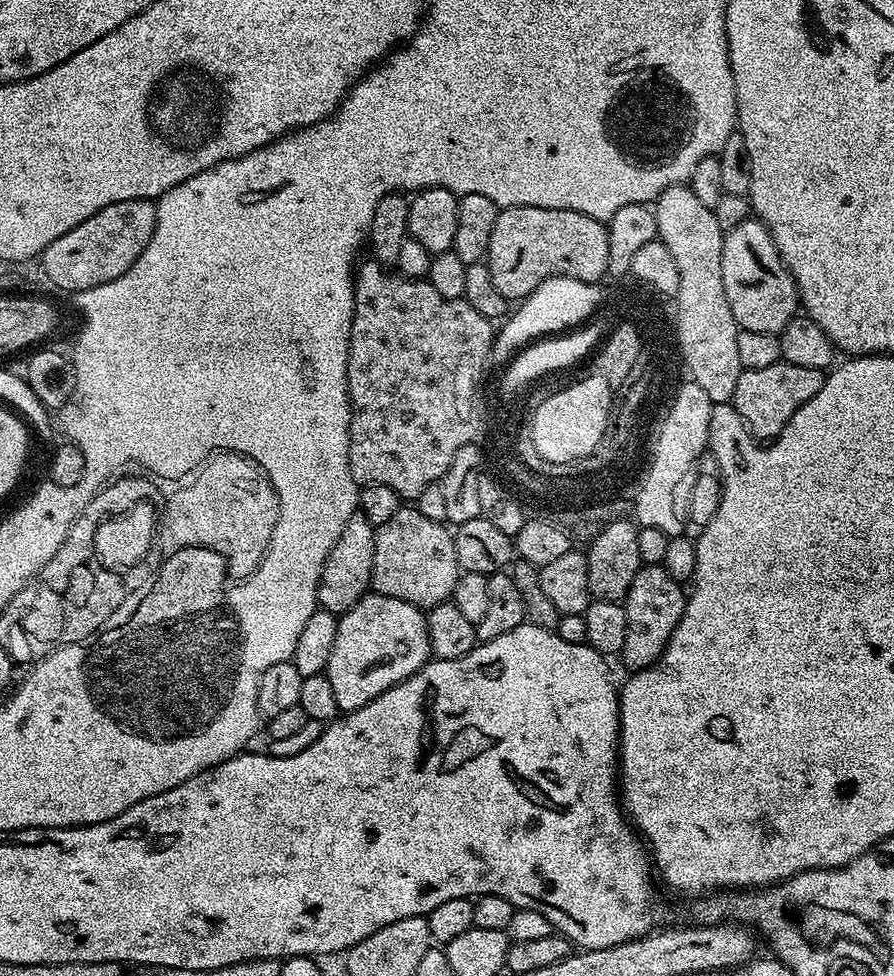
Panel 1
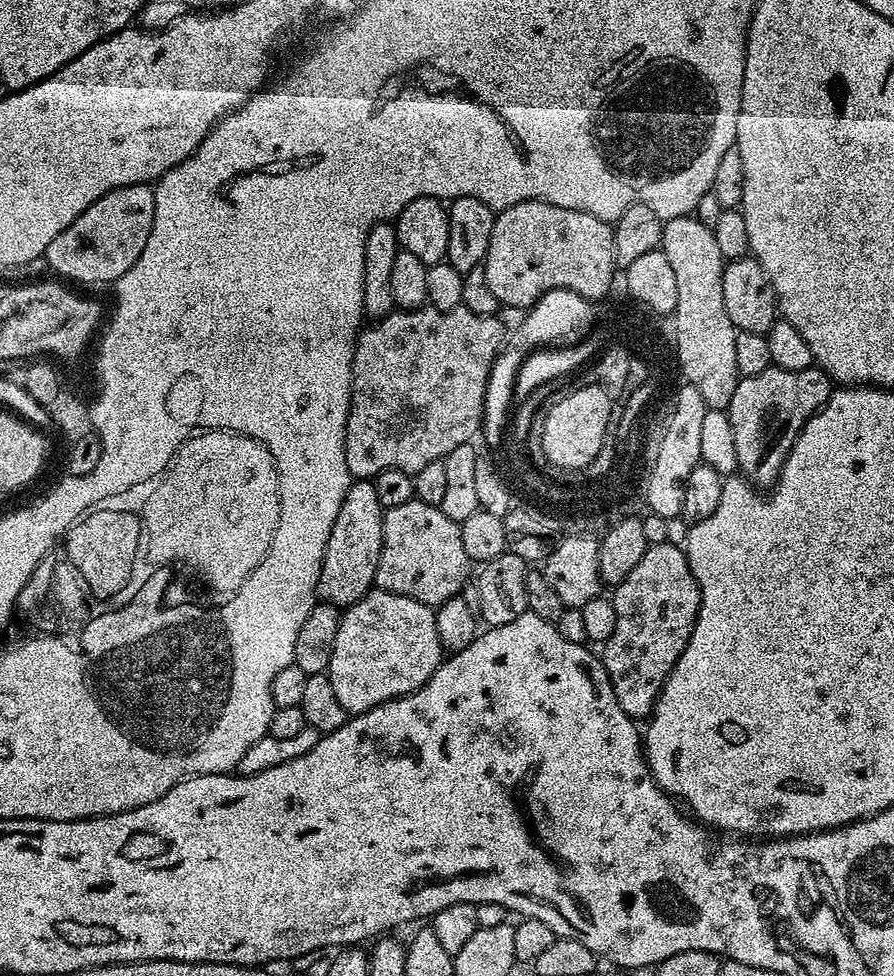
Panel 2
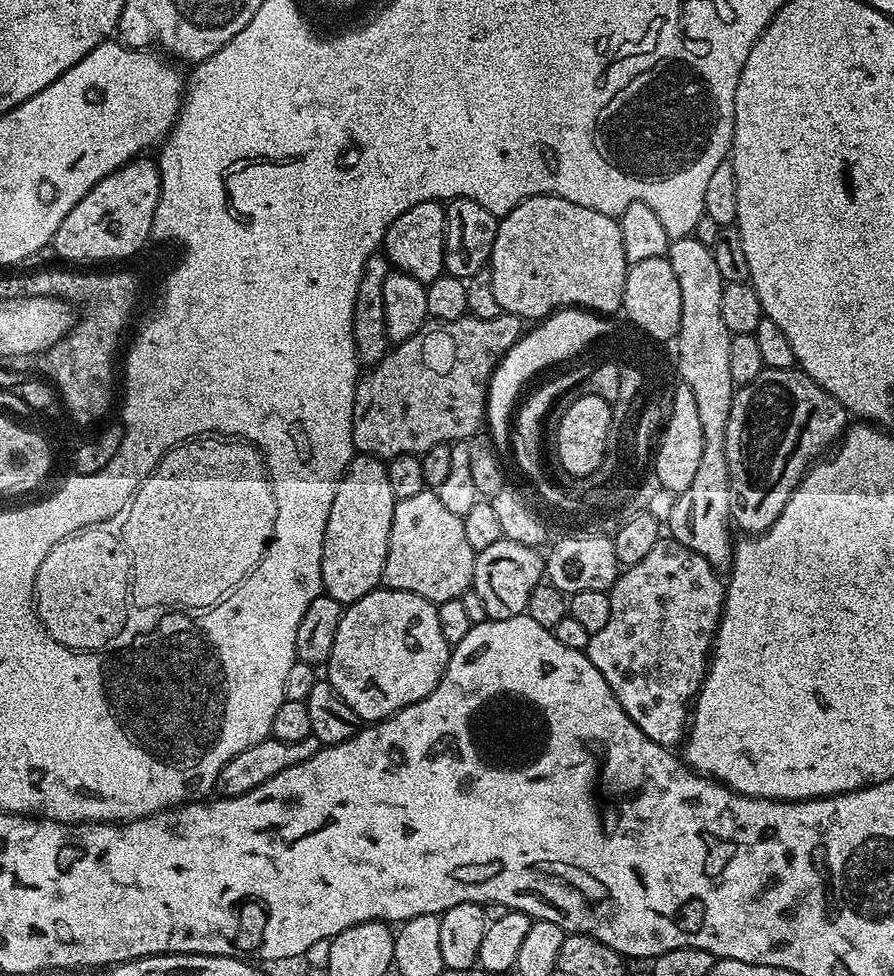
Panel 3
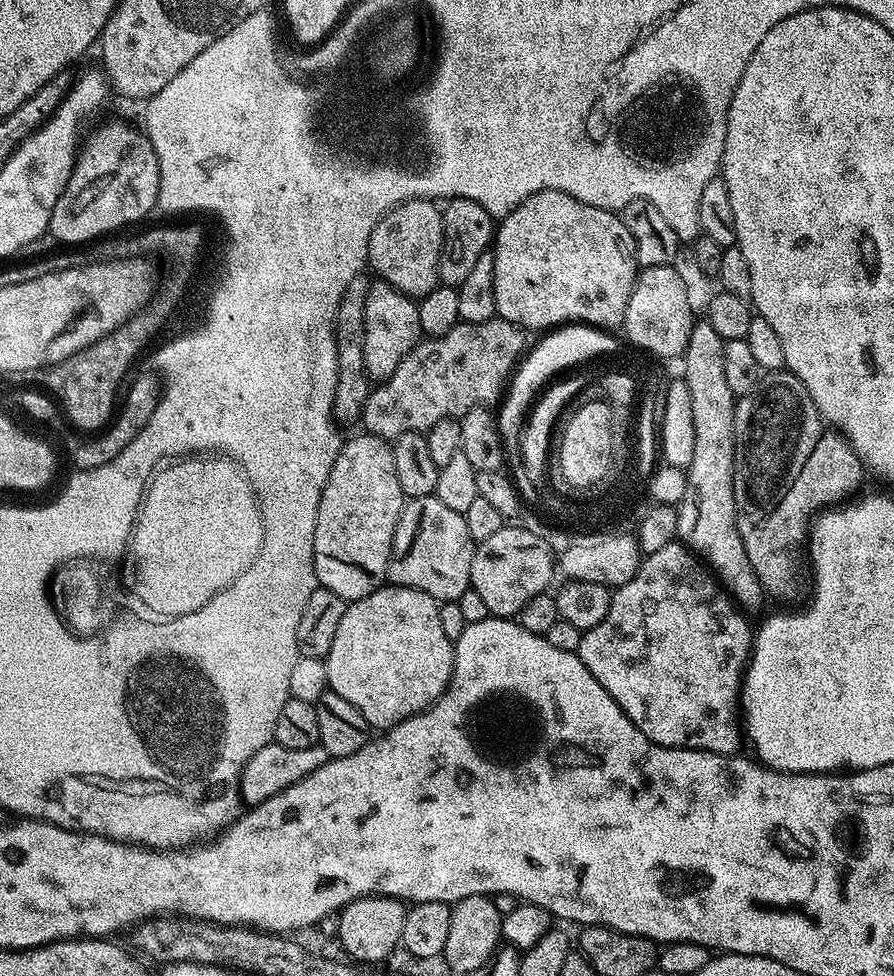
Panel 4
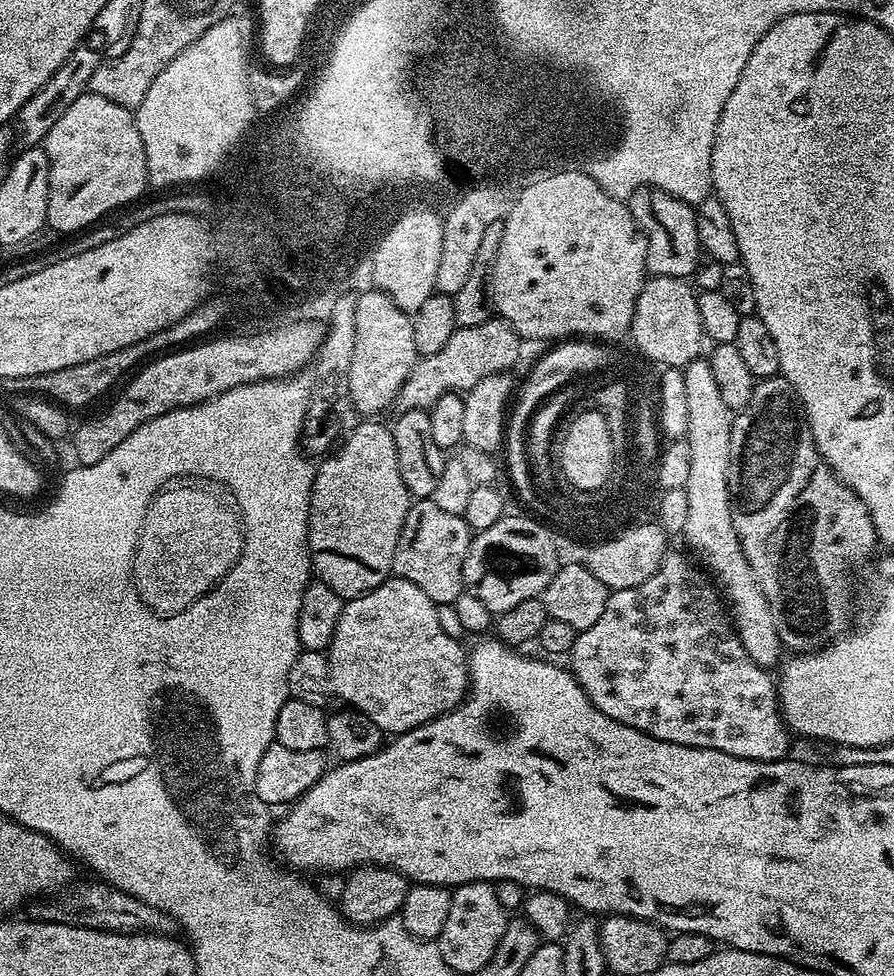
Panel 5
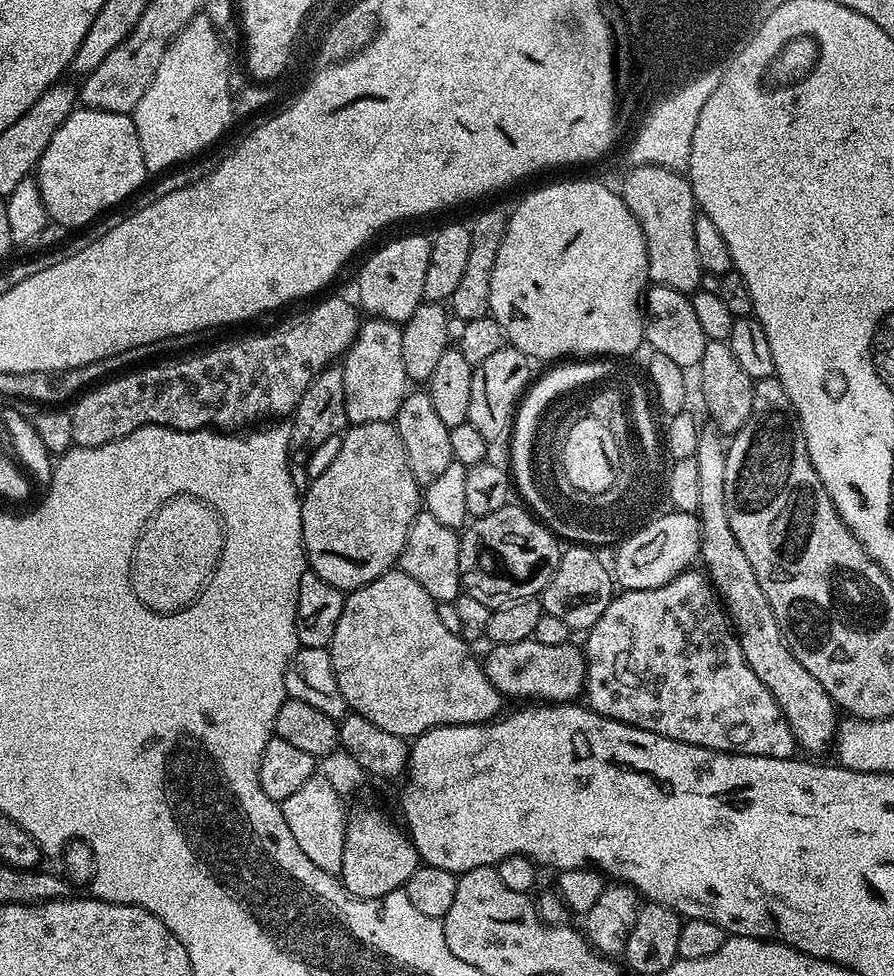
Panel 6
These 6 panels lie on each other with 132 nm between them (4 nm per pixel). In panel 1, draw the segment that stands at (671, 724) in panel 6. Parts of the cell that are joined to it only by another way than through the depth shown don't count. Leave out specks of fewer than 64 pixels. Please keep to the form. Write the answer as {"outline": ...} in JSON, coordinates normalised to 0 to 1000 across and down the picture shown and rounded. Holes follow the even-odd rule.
{"outline":[[[721,578],[709,588],[709,596],[705,596],[705,605],[696,616],[700,625],[700,658],[691,670],[702,686],[726,684],[745,666],[765,628],[767,607],[761,602],[762,595],[736,578]]]}

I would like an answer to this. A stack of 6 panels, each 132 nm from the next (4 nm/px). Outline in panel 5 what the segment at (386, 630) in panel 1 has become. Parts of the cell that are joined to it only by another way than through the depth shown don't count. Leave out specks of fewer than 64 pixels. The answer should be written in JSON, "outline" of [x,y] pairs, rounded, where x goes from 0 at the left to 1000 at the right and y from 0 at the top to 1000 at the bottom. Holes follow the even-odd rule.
{"outline":[[[435,592],[428,594],[418,605],[406,607],[403,611],[393,612],[386,618],[383,629],[378,633],[378,641],[374,645],[374,654],[365,665],[367,681],[369,682],[369,695],[371,696],[371,708],[377,714],[380,712],[385,716],[381,718],[386,722],[399,725],[402,730],[409,732],[409,736],[414,736],[414,740],[418,740],[425,745],[425,749],[431,752],[457,750],[485,736],[497,733],[504,725],[511,725],[523,709],[523,668],[521,664],[518,664],[520,661],[516,657],[503,654],[503,650],[499,650],[499,645],[494,645],[494,641],[490,637],[488,621],[484,615],[477,613],[477,609],[472,609],[472,605],[468,605],[468,600],[463,600],[463,596],[454,596],[446,592]]]}

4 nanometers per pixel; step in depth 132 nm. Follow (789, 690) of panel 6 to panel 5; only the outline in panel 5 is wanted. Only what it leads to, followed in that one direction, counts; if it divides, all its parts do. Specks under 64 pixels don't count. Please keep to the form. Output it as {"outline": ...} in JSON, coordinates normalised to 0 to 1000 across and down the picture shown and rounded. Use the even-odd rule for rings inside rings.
{"outline":[[[791,368],[773,369],[763,380],[772,428],[767,448],[772,457],[772,486],[764,498],[771,520],[763,552],[779,565],[777,573],[786,579],[806,612],[813,616],[813,626],[830,662],[834,662],[834,670],[839,670],[850,684],[864,686],[875,676],[866,629],[861,629],[861,617],[857,617],[857,609],[852,609],[852,600],[848,600],[848,592],[843,592],[839,576],[834,576],[834,568],[830,568],[830,555],[826,555],[819,530],[814,483],[821,423],[808,409],[803,391],[799,391],[799,379],[794,379]]]}

